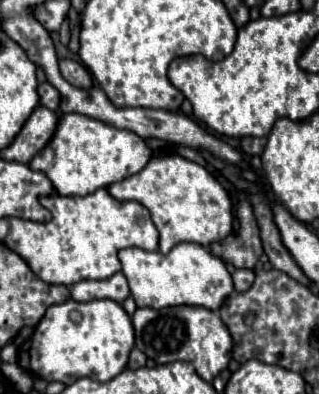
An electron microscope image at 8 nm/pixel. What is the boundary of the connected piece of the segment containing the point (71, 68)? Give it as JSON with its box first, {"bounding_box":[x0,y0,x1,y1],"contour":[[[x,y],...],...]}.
{"bounding_box":[59,60,93,88],"contour":[[[59,60],[59,70],[63,74],[63,78],[73,84],[75,88],[91,88],[93,86],[93,78],[89,74],[89,70],[75,60]]]}

